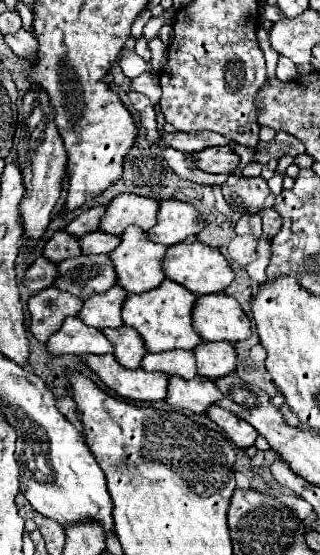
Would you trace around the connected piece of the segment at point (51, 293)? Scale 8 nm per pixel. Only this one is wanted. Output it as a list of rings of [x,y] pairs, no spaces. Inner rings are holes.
[[[55,287],[41,289],[27,301],[31,313],[31,333],[37,341],[47,341],[53,333],[59,331],[65,317],[77,315],[83,301],[71,293],[63,293]]]

